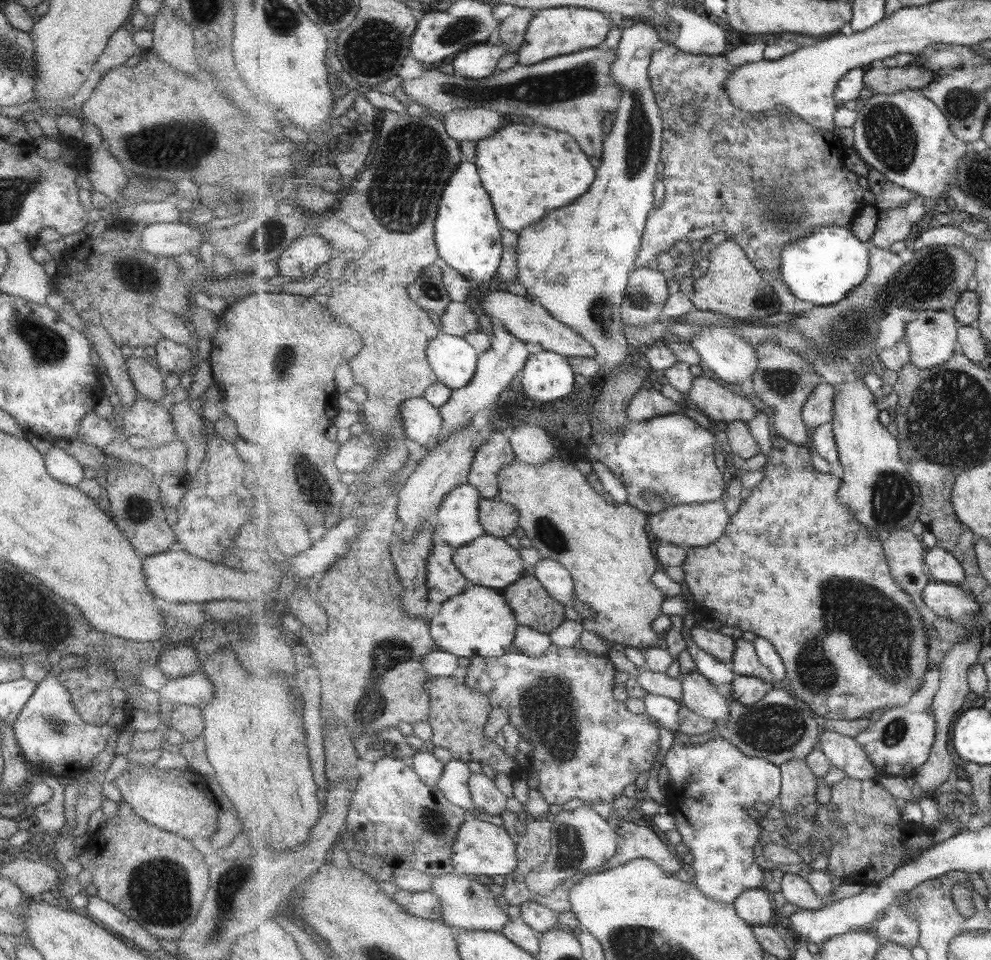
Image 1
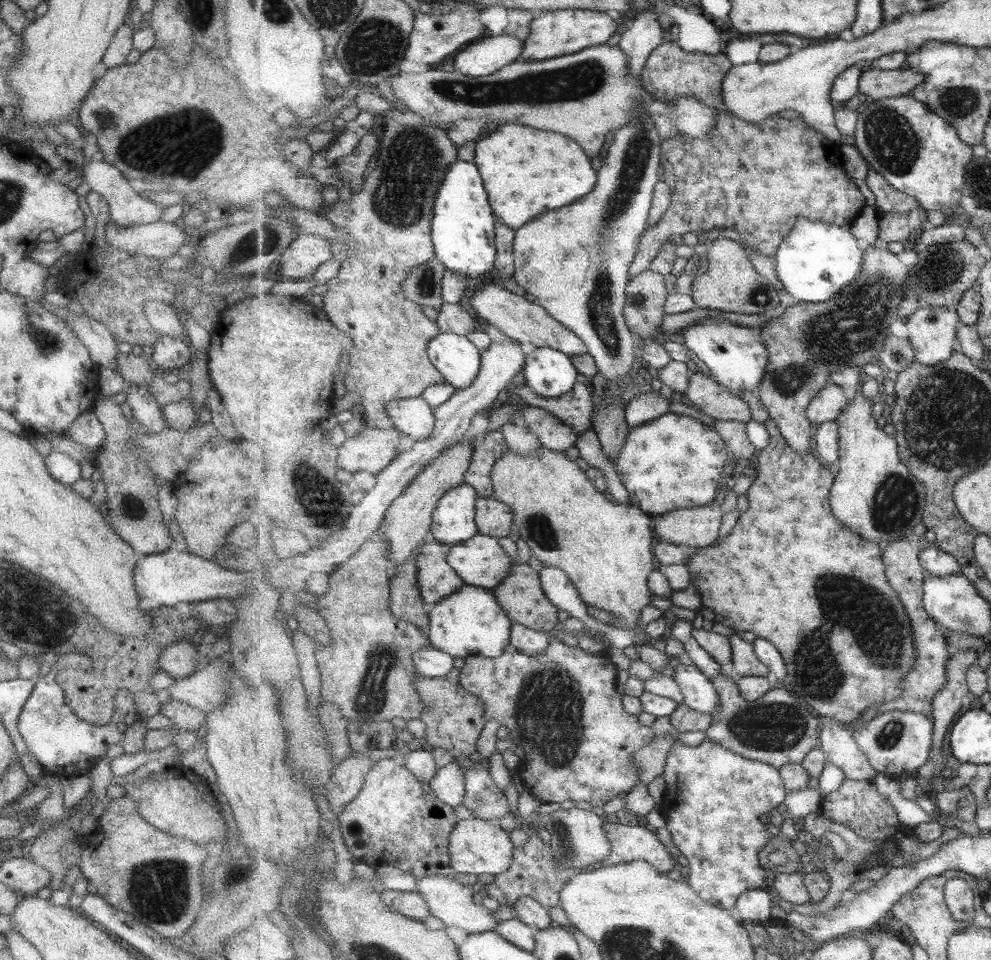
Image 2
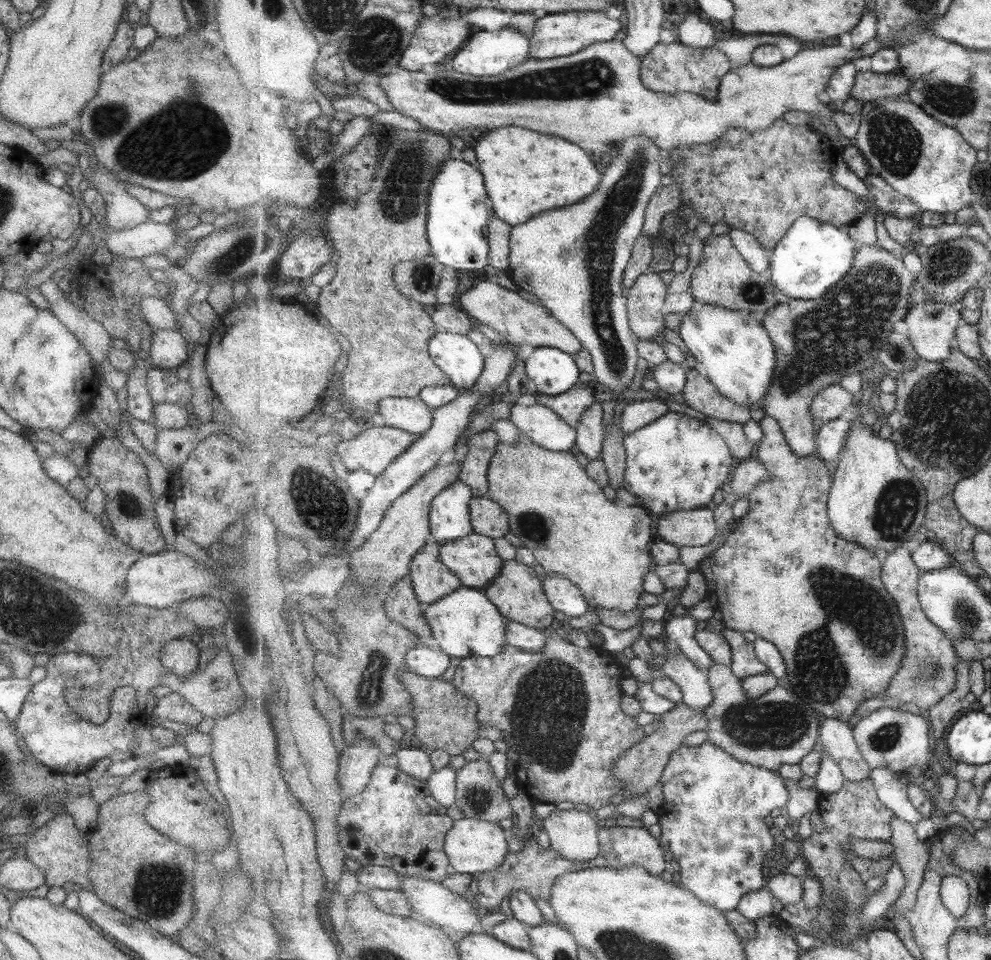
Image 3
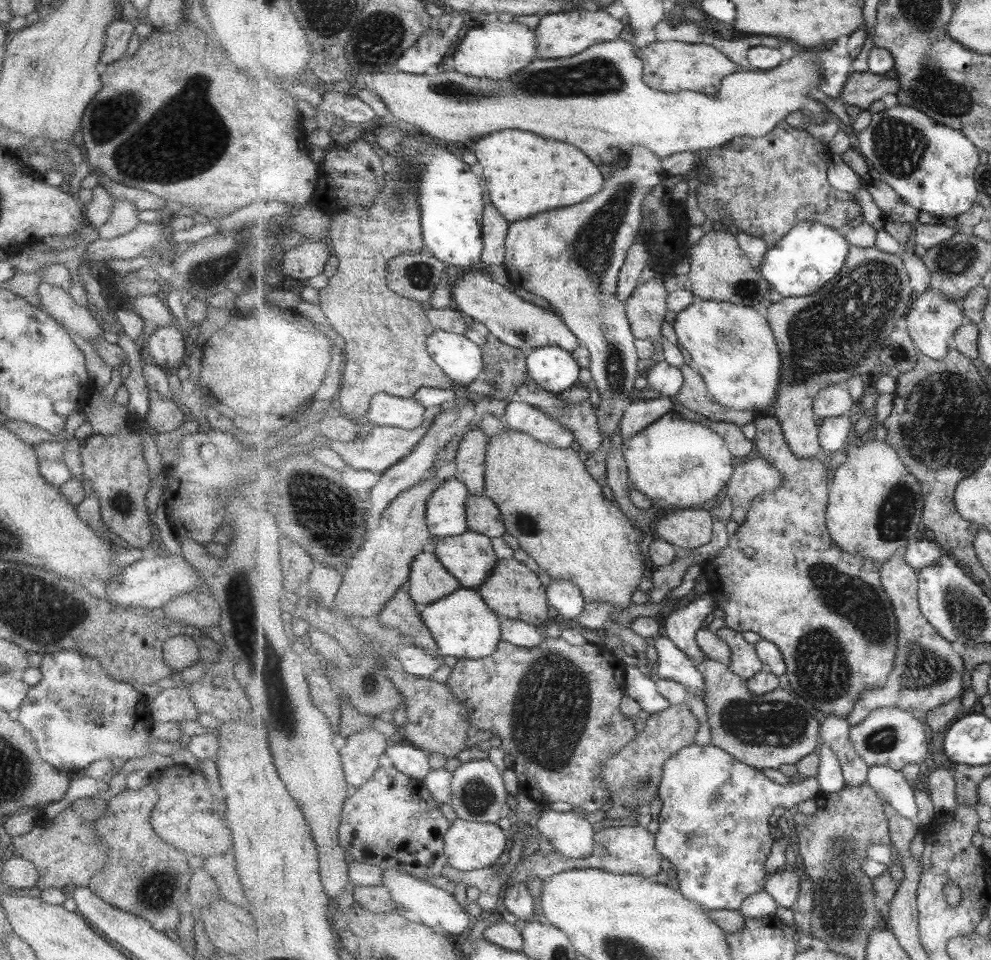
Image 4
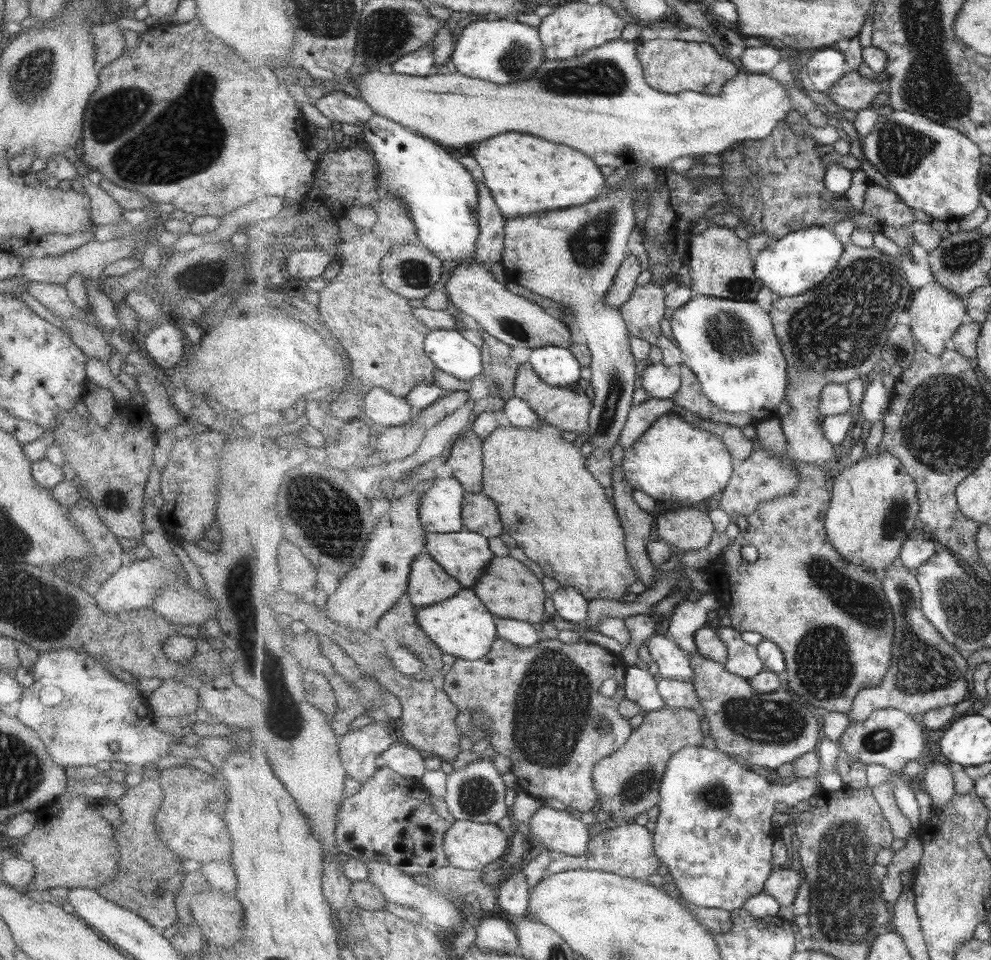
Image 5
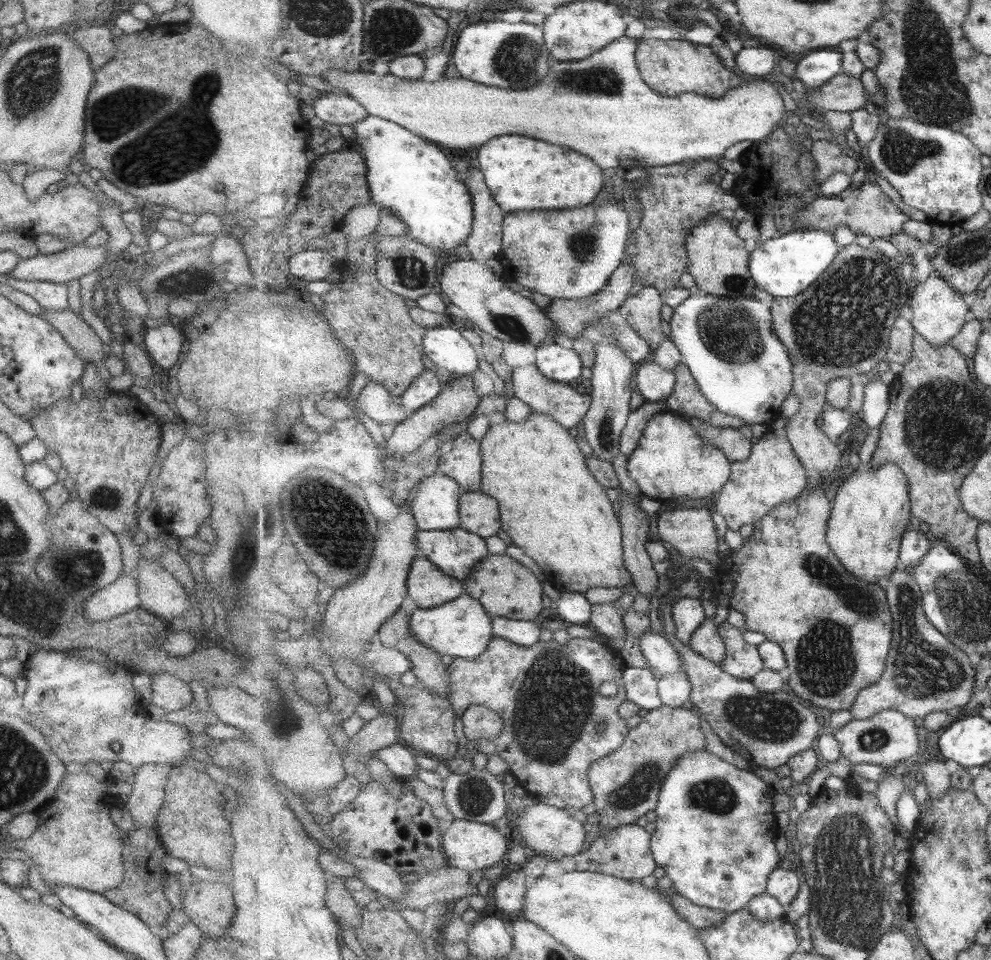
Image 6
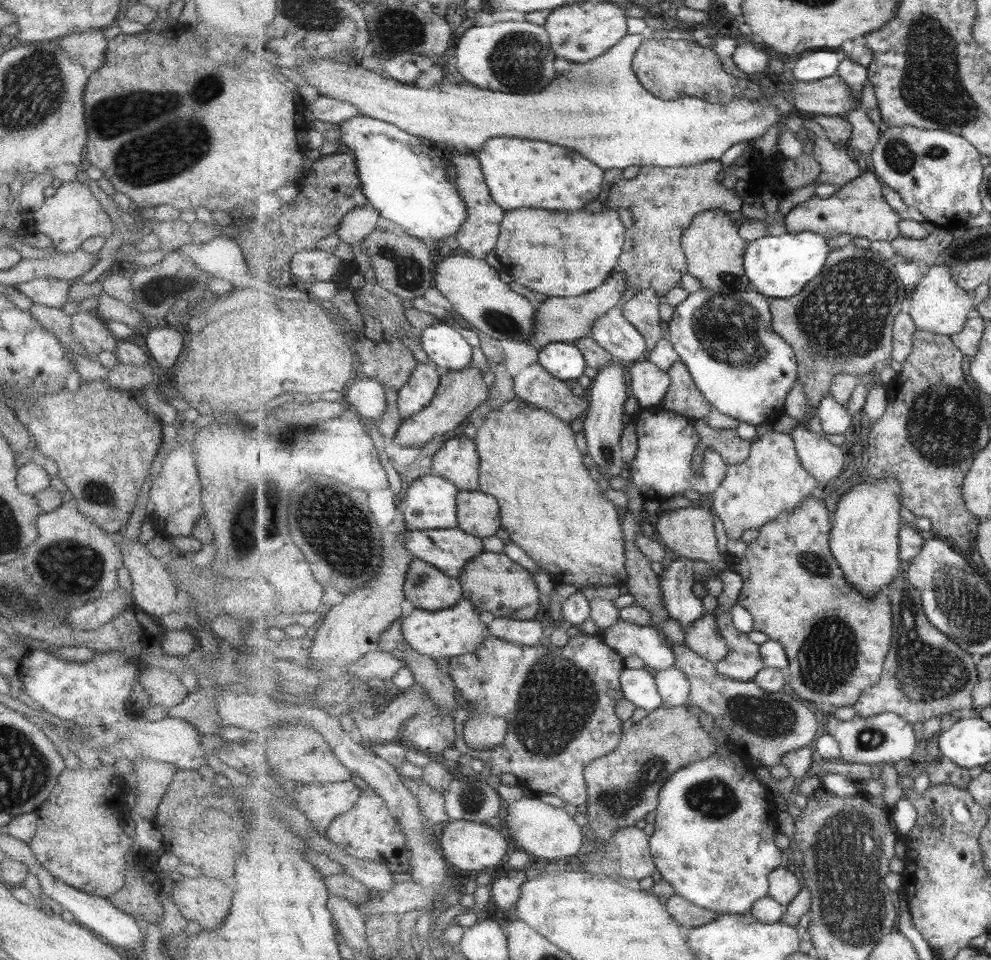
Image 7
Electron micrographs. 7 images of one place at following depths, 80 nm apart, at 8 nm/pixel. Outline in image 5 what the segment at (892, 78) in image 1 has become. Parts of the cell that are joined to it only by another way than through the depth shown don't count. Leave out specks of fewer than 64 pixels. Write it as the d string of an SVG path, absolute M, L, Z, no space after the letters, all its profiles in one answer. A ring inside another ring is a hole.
M848 70L826 94L843 111L871 108L873 98L884 90L889 91L887 81L882 76L874 75L872 79L865 78L858 71Z

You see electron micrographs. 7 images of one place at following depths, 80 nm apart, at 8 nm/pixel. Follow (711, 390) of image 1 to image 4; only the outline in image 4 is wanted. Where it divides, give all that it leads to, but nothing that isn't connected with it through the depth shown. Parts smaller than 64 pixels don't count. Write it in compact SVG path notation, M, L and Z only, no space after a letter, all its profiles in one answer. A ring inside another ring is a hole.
M683 365L680 369L684 374L685 384L679 395L673 399L675 402L684 404L711 420L735 423L739 426L745 426L757 418L751 411L727 408L715 400L707 389L707 382L693 367Z

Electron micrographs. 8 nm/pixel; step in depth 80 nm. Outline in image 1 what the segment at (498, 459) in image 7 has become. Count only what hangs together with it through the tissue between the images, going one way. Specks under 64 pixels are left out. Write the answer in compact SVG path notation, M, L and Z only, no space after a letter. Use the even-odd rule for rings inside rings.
M566 457L543 464L528 464L518 459L507 464L498 474L501 501L512 504L519 511L519 526L532 541L540 558L560 562L574 578L576 597L593 608L596 616L582 627L604 638L611 646L634 646L647 649L659 642L653 621L661 615L661 604L668 597L653 584L653 574L659 568L649 540L650 514L633 508L630 503L609 504Z

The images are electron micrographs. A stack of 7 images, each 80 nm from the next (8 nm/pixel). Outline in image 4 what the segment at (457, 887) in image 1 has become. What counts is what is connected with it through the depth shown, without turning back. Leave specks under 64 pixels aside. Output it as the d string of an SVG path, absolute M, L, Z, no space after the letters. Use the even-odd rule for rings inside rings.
M383 868L382 884L389 888L392 899L397 904L401 905L414 918L420 918L429 926L437 926L435 922L439 922L439 926L445 926L447 933L451 932L451 935L457 935L457 938L460 936L460 939L472 927L474 919L467 913L465 907L459 905L453 895L445 889L437 888L437 886L415 878L411 874L399 872L395 868Z

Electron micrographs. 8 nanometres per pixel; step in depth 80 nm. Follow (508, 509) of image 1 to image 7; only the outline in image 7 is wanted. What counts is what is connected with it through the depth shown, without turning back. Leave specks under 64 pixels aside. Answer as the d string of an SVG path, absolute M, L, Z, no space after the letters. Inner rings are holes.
M479 491L458 494L458 527L479 538L495 536L502 527L499 501L493 495Z

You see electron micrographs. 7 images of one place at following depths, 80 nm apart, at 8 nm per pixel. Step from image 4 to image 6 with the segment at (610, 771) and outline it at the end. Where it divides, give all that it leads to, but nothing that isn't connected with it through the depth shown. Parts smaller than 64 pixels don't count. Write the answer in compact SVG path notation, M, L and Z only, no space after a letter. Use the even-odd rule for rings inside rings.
M692 706L668 707L649 711L640 723L630 729L619 750L596 760L589 770L590 785L594 793L594 811L603 832L633 825L645 814L656 811L661 784L674 769L680 758L688 752L707 750L707 738L701 730L701 713Z

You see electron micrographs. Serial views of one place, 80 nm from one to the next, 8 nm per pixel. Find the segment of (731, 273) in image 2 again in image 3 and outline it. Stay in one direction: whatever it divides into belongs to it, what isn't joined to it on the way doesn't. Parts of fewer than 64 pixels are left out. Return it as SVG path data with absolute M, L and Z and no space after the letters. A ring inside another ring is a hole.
M728 234L709 235L704 239L704 249L692 274L690 292L697 303L718 304L736 311L759 314L769 312L779 300L775 298L776 285L764 273L757 273L747 264L735 248Z

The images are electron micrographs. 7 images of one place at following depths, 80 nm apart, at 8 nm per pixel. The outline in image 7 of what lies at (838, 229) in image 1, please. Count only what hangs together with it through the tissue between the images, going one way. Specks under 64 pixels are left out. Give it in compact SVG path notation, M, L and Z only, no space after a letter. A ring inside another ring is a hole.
M786 232L782 235L766 235L748 243L744 252L744 269L749 280L760 293L768 298L791 298L798 295L816 276L821 274L830 253L828 239L816 232Z

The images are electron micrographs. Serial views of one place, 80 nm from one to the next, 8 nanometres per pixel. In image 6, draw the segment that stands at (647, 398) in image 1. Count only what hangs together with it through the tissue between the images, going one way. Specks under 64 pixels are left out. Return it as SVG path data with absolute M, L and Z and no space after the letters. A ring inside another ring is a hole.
M645 402L640 407L631 411L628 418L627 426L624 428L620 447L622 454L628 459L637 448L639 448L640 440L643 438L643 431L647 426L648 420L654 417L658 412L669 410L668 404L662 402Z

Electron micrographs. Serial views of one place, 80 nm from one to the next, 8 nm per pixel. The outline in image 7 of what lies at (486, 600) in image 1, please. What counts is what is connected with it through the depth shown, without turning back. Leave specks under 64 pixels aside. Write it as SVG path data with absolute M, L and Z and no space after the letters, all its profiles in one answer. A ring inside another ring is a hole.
M463 598L455 607L441 611L413 609L402 621L402 631L405 640L419 654L431 658L450 658L473 652L490 636L489 625L485 625L479 618L479 610L471 600Z

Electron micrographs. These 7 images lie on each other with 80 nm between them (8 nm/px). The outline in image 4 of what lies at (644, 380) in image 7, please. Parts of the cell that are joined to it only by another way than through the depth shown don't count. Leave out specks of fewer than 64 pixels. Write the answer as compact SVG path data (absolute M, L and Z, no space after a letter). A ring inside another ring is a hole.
M667 360L651 367L646 377L648 387L657 391L662 397L676 398L685 382L684 374L679 367L673 367Z

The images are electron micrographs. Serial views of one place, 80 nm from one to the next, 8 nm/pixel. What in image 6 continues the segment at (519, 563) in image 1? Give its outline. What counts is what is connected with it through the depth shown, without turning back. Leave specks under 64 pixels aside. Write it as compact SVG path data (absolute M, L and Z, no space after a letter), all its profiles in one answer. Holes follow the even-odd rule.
M460 526L446 531L419 531L417 543L422 556L462 582L490 554L482 536Z

